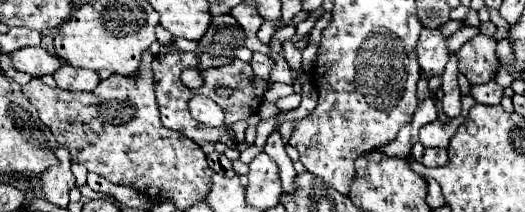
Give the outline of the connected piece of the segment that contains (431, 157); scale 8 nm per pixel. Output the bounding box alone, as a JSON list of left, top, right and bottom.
[423,148,449,166]

